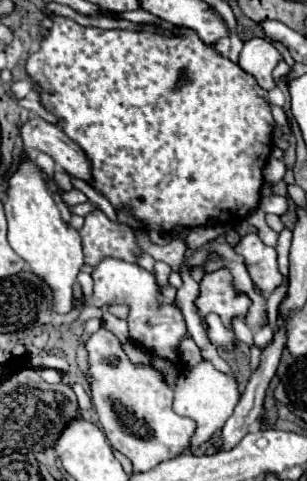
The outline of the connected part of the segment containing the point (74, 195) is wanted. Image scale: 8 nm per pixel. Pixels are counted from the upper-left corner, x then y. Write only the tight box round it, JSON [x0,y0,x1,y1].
[59,188,88,206]

